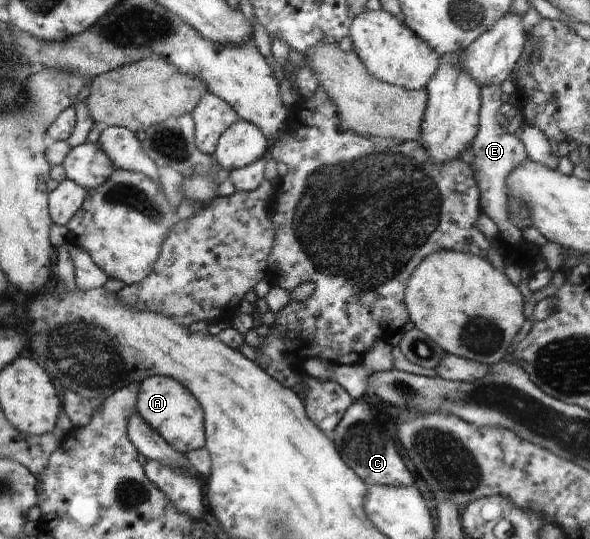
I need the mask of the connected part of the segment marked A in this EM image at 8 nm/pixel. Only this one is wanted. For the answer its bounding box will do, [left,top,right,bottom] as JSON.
[137,376,205,453]

